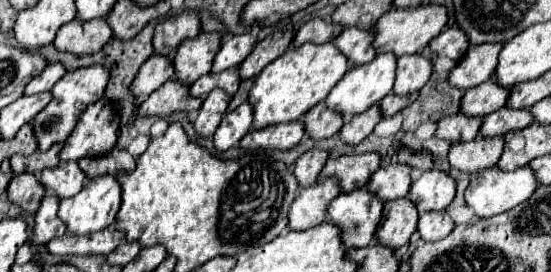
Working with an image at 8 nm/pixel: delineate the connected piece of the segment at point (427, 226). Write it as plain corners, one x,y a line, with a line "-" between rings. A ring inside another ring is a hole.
441,210
441,212
423,212
419,214
419,234
423,240
441,240
445,238
451,230
455,228
455,222
451,216

